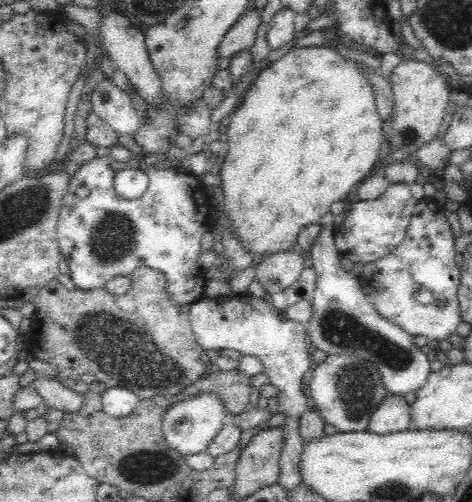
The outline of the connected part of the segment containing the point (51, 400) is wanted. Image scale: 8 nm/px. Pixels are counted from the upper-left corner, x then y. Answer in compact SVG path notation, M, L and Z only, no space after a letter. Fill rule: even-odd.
M40 377L32 382L43 403L50 409L78 413L83 408L83 395L63 386L58 379Z

